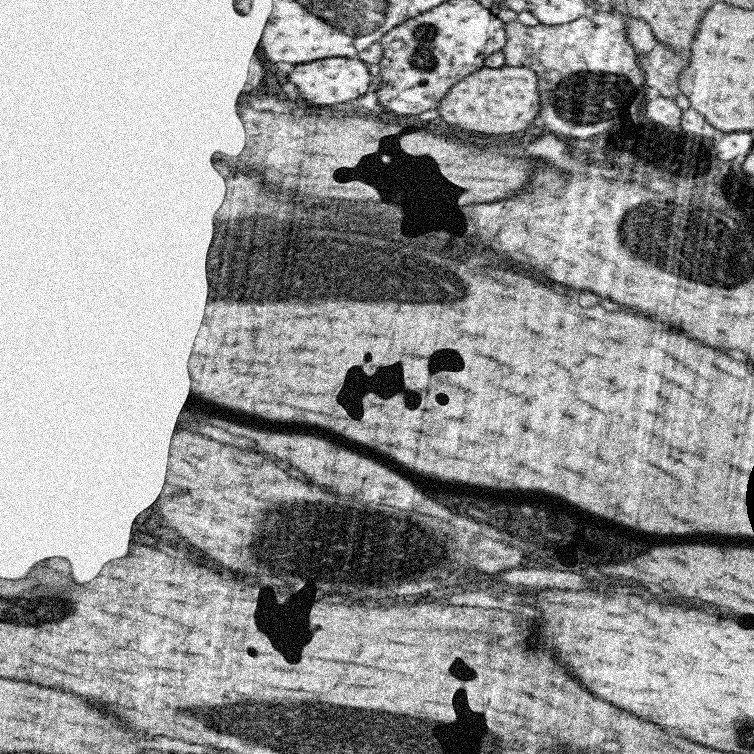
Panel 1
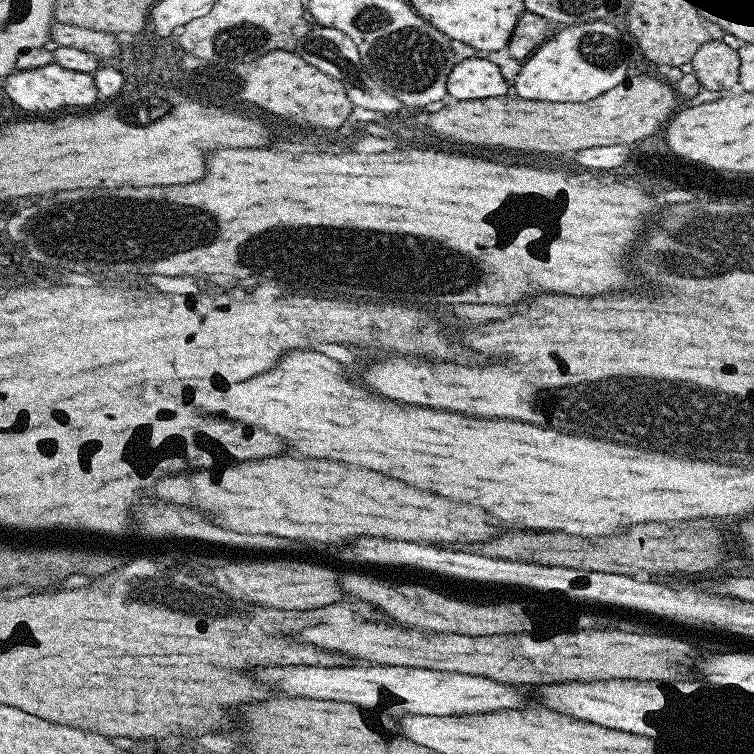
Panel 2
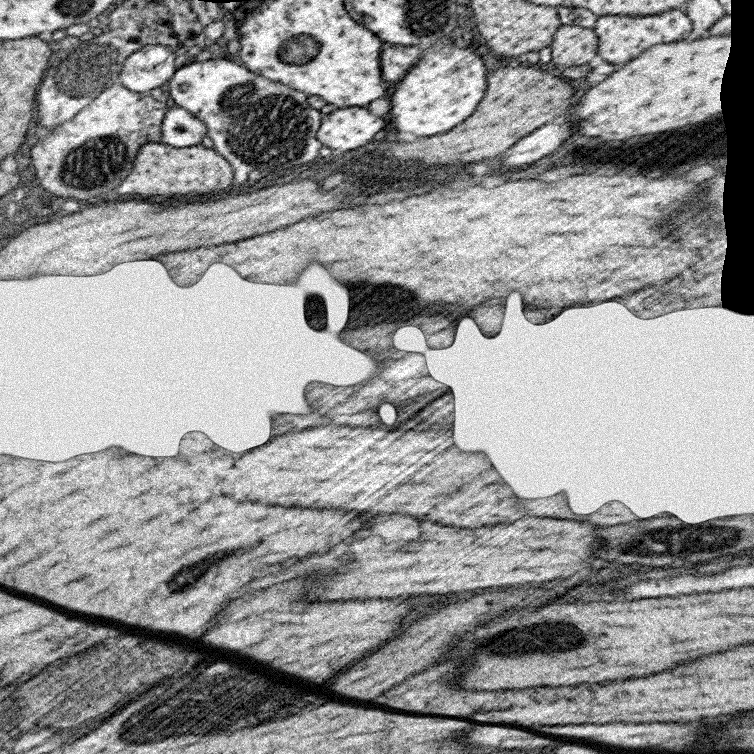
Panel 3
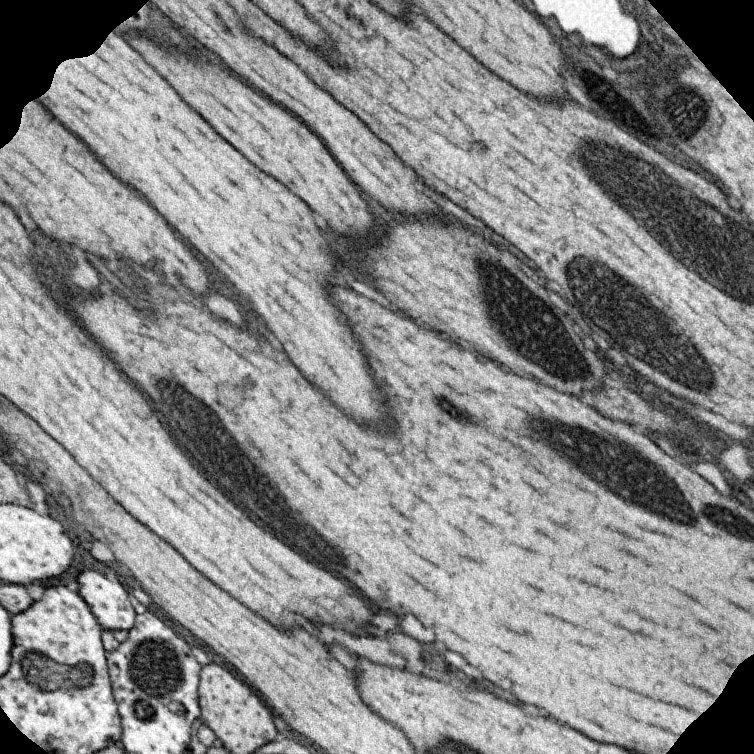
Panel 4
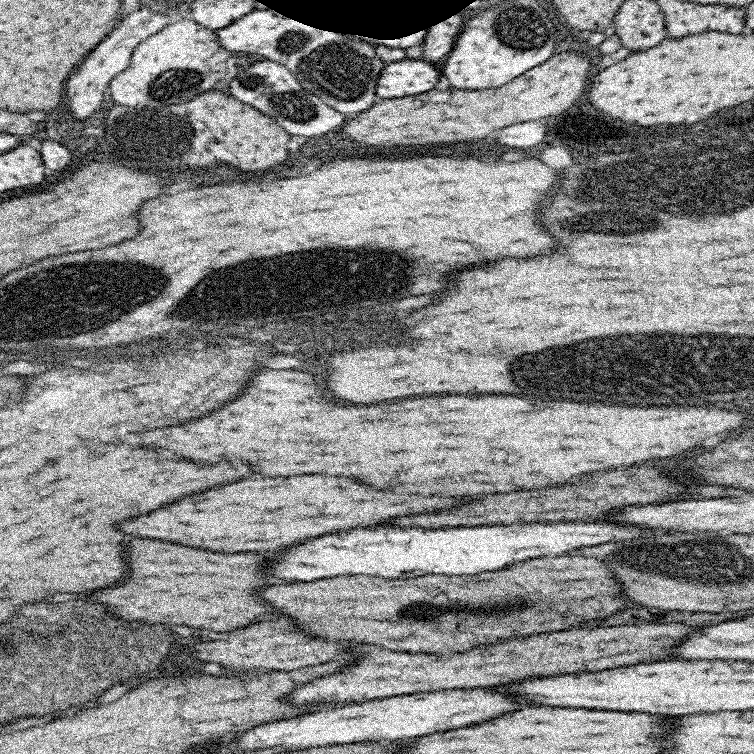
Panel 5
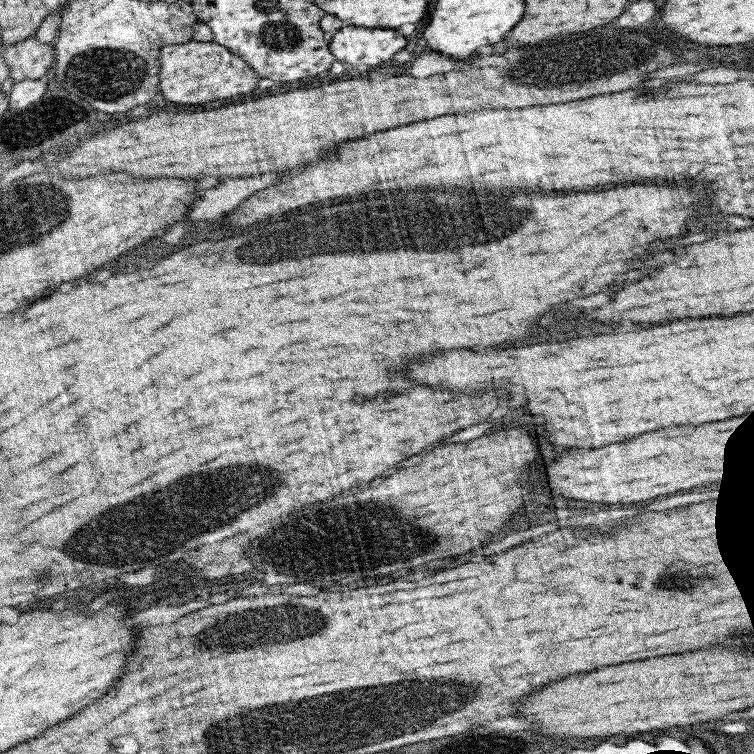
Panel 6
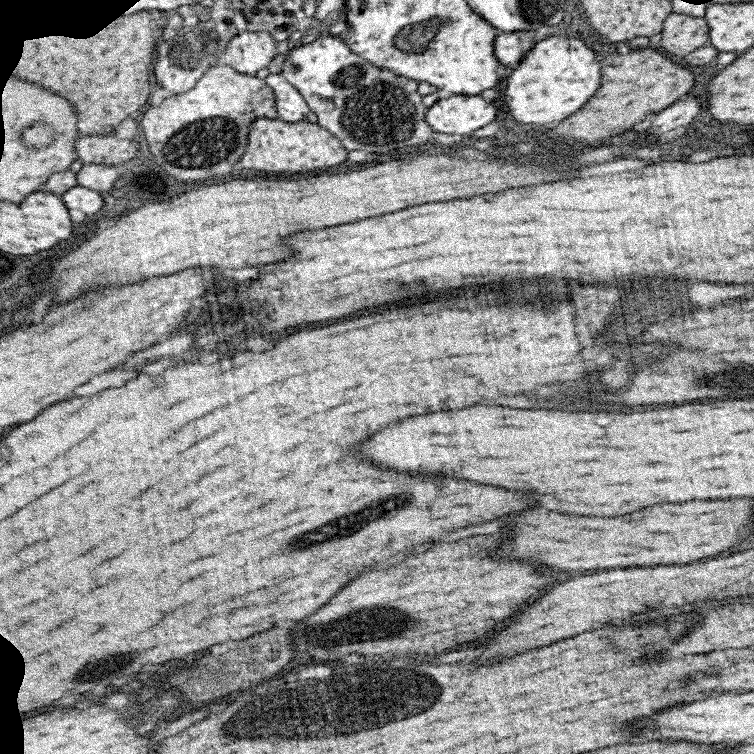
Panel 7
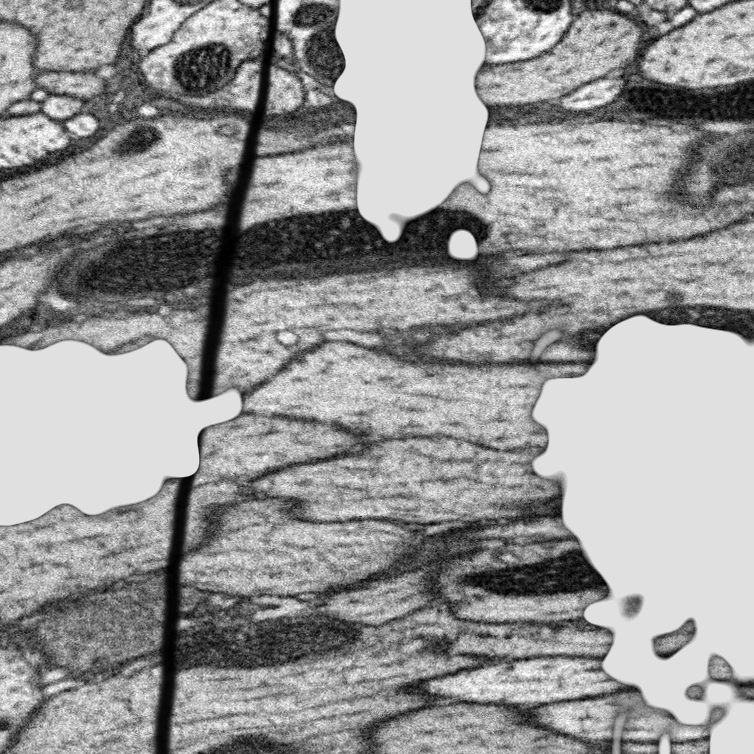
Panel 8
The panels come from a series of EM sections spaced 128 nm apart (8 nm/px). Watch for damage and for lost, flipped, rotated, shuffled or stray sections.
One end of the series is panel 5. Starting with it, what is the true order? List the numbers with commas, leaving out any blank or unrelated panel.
5, 2, 8, 3, 7, 4, 6, 1

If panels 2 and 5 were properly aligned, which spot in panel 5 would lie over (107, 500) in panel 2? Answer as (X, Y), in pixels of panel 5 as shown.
(128, 539)

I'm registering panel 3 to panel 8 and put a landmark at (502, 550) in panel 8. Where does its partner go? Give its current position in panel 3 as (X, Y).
(450, 623)

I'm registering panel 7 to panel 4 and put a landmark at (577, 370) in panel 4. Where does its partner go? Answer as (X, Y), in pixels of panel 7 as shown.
(348, 625)

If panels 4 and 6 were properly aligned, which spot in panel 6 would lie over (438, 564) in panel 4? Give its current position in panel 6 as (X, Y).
(186, 328)

